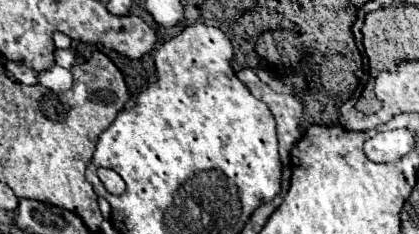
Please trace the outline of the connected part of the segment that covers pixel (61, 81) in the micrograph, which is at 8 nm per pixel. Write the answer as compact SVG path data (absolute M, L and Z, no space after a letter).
M52 65L50 69L40 71L38 79L44 87L48 87L52 91L66 91L72 87L72 73L60 65Z

